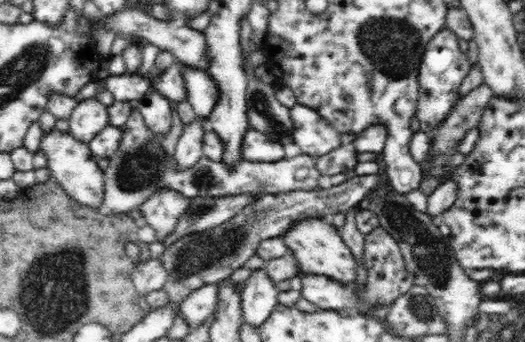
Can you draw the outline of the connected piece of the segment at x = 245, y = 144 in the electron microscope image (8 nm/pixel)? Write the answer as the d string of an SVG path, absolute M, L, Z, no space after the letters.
M249 128L242 139L242 159L248 161L264 161L272 163L284 159L284 146L276 141L268 139L261 131Z

